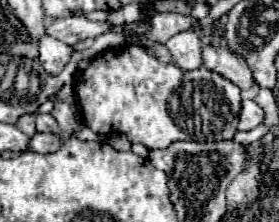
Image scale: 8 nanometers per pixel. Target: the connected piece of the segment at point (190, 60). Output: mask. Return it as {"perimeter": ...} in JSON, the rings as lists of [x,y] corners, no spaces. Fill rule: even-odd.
{"perimeter":[[[180,31],[172,35],[166,41],[166,49],[170,51],[174,63],[184,71],[192,71],[202,65],[202,57],[200,57],[202,41],[200,35],[194,31]]]}

